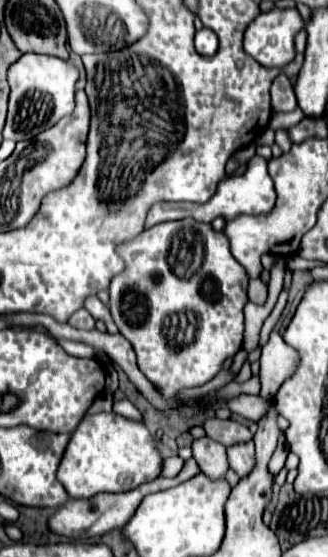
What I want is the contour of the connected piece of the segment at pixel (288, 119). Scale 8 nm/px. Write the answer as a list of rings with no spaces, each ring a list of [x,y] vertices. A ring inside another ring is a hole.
[[[300,108],[288,112],[288,114],[274,114],[270,120],[270,128],[278,130],[278,128],[292,128],[300,122]]]

